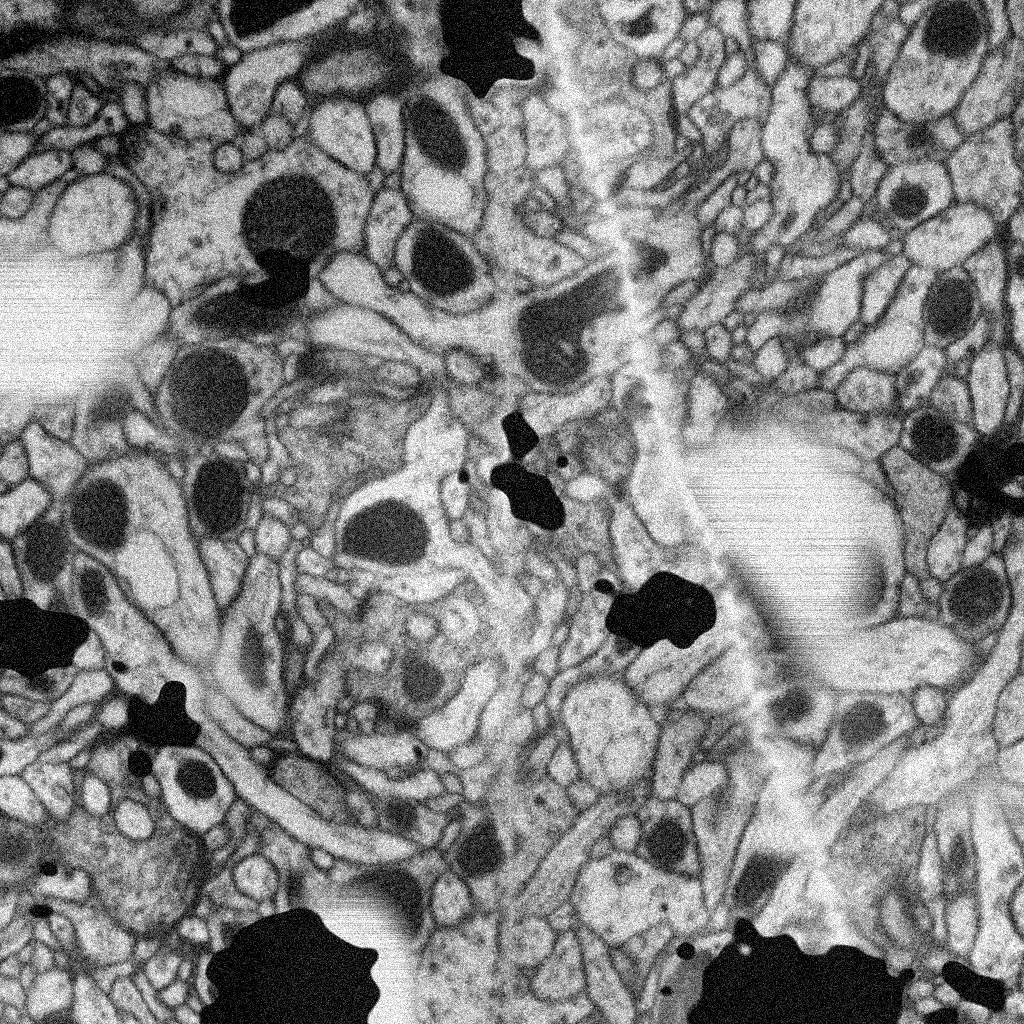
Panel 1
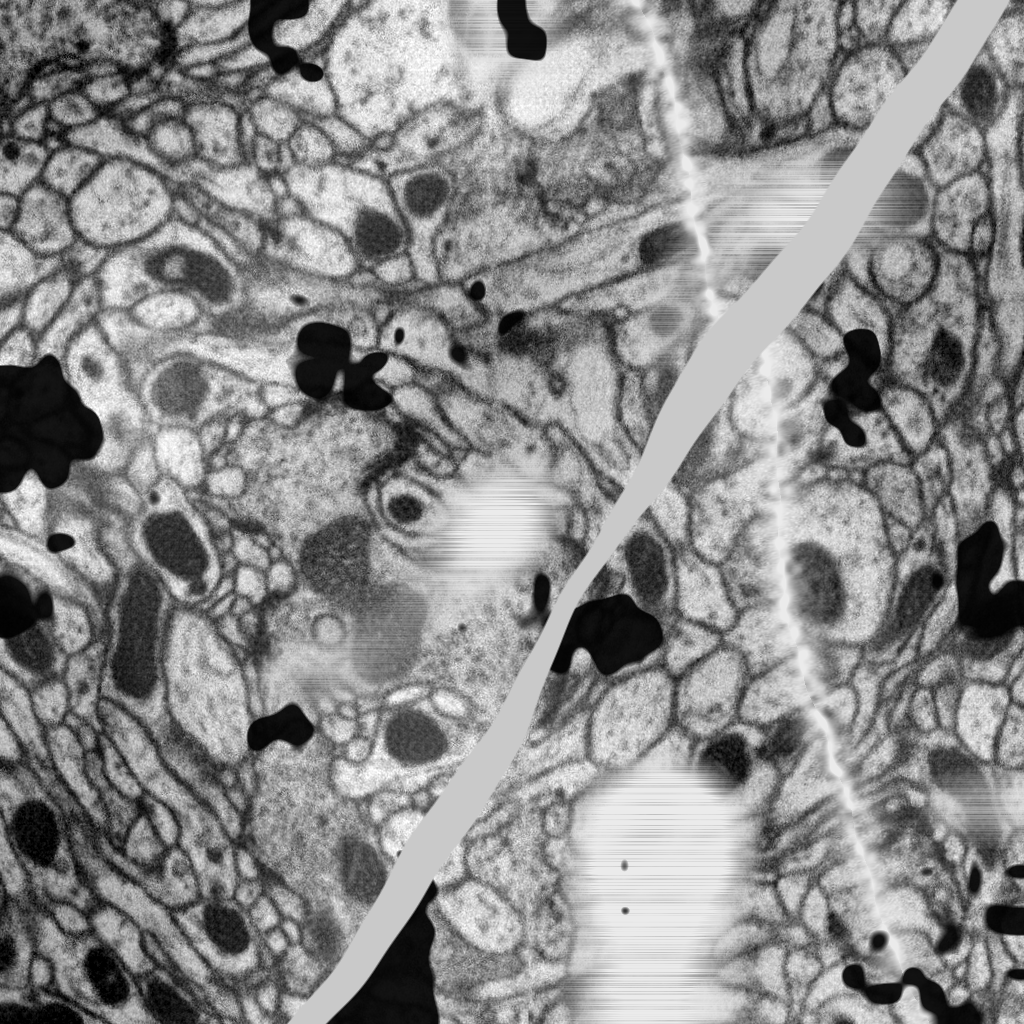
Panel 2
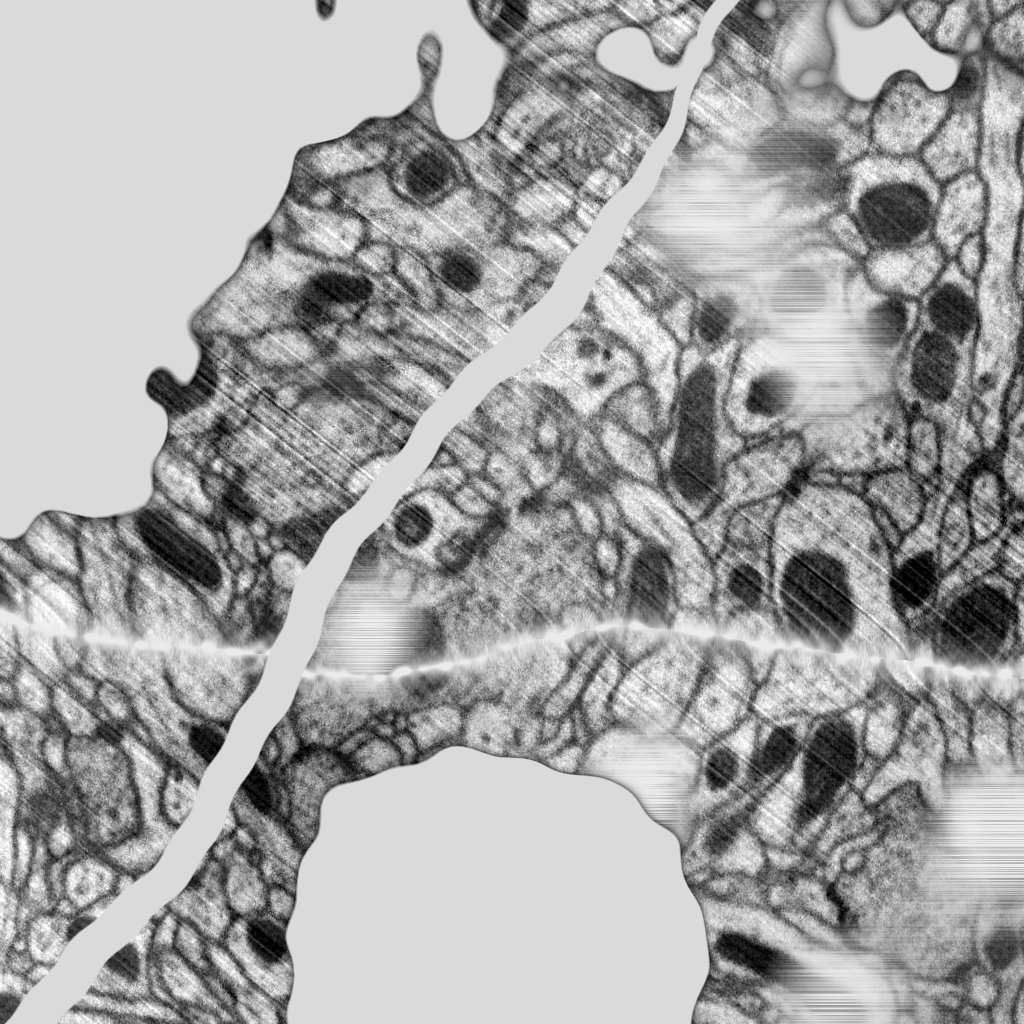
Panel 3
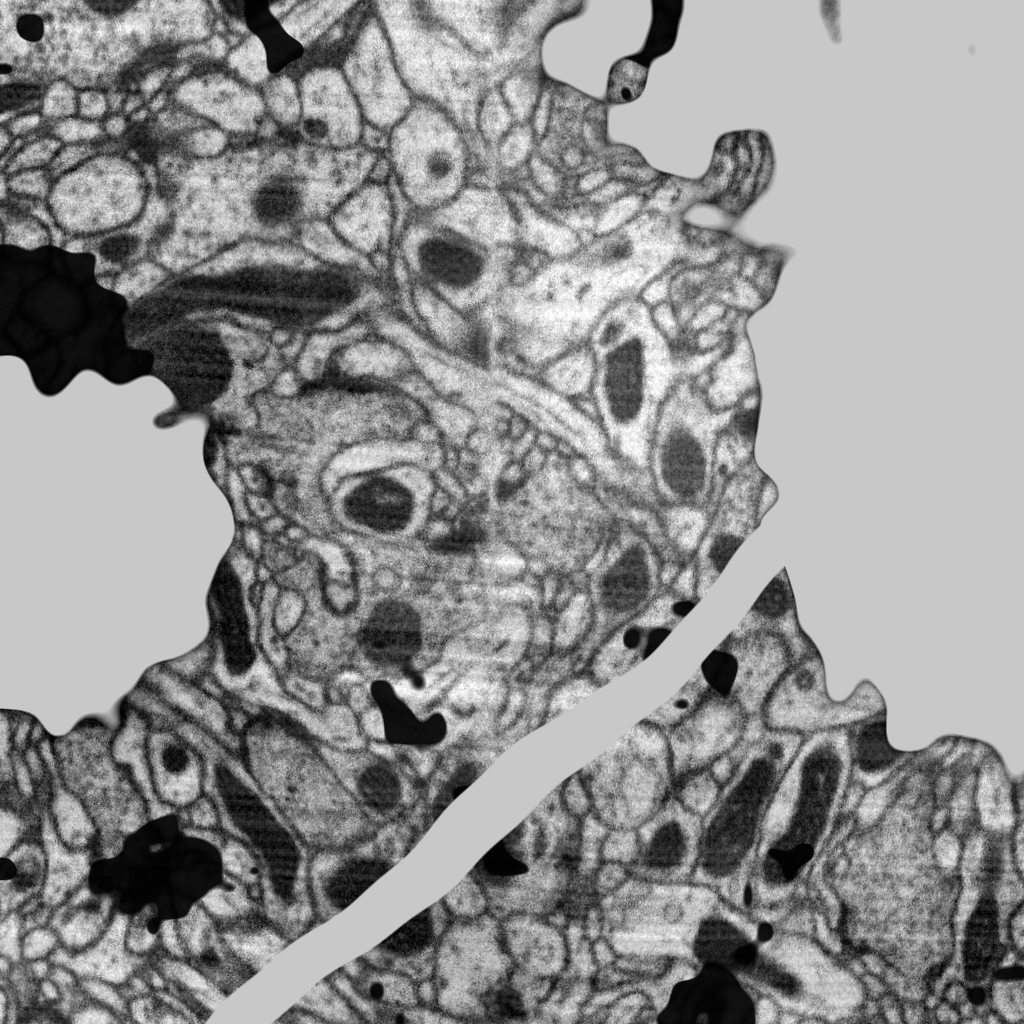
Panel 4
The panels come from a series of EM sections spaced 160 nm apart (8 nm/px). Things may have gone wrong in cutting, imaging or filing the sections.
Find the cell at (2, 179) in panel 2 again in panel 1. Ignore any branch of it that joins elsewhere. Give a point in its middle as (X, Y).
(36, 171)

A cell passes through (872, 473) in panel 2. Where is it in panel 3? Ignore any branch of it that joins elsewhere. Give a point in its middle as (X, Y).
(897, 491)

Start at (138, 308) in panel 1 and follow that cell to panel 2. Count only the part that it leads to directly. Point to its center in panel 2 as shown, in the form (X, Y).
(170, 310)

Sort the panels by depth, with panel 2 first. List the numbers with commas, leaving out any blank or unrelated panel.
2, 3, 4, 1

